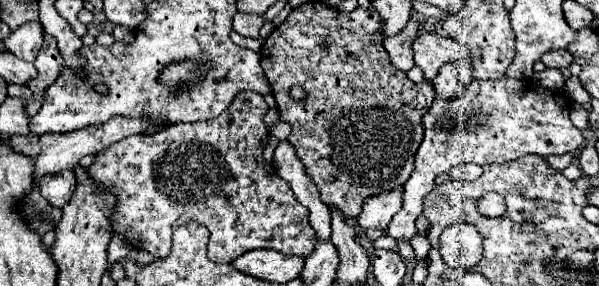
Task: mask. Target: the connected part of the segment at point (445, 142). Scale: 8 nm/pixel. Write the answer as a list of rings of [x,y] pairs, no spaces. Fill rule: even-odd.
[[[528,78],[474,80],[466,92],[452,100],[434,100],[422,118],[424,140],[415,155],[415,168],[404,184],[402,210],[392,218],[388,234],[394,240],[410,240],[418,234],[416,218],[423,212],[424,196],[434,188],[436,176],[454,164],[504,164],[524,154],[566,154],[582,146],[582,132],[570,122],[570,102]]]

